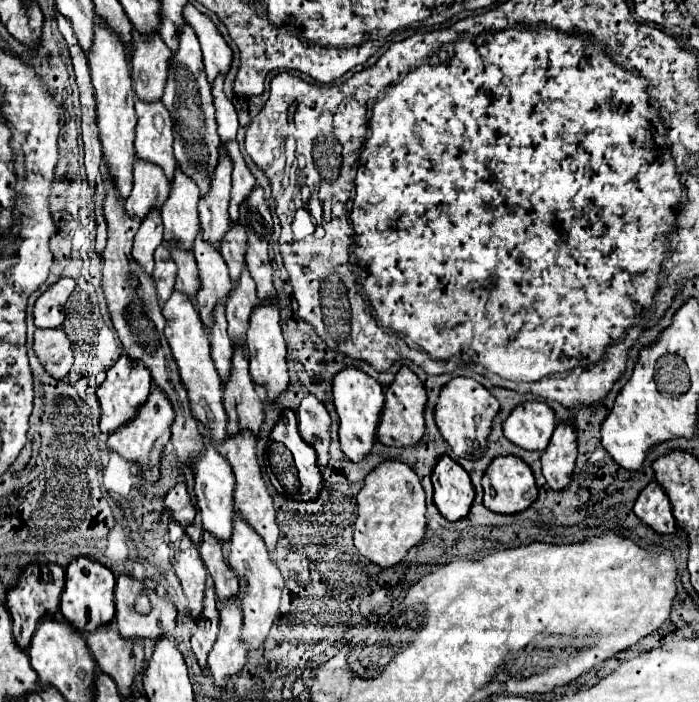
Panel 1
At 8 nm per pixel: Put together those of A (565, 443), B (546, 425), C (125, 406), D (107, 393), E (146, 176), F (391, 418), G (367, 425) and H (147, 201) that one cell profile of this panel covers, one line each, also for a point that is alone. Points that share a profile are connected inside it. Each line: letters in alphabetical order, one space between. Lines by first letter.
A
B
C D
E H
F
G

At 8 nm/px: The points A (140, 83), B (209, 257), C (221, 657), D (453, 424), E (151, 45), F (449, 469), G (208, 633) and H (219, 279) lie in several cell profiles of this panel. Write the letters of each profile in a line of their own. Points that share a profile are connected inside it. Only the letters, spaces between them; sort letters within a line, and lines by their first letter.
A E
B H
C
D
F
G

